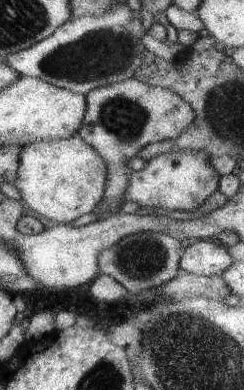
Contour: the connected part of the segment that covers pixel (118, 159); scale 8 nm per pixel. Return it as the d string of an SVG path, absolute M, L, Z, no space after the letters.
M133 78L101 86L84 96L86 105L77 133L105 162L104 192L93 210L97 220L108 218L120 208L128 175L133 171L128 161L144 146L167 138L176 138L194 120L189 104L169 87L150 86Z

